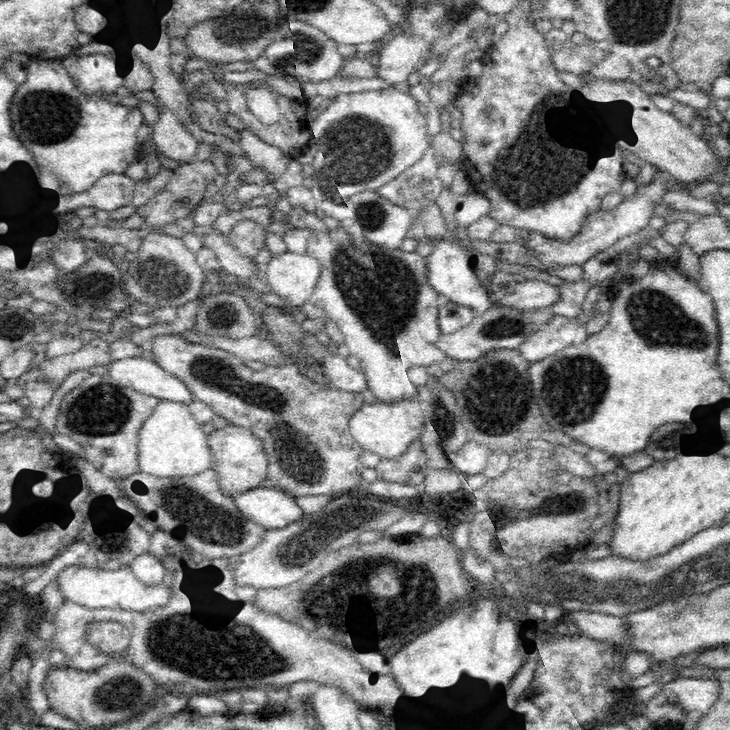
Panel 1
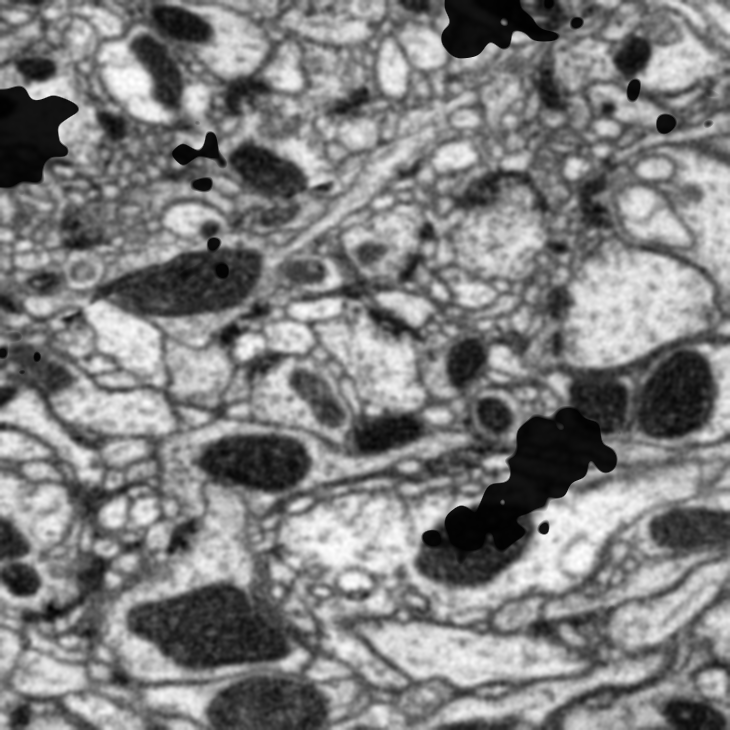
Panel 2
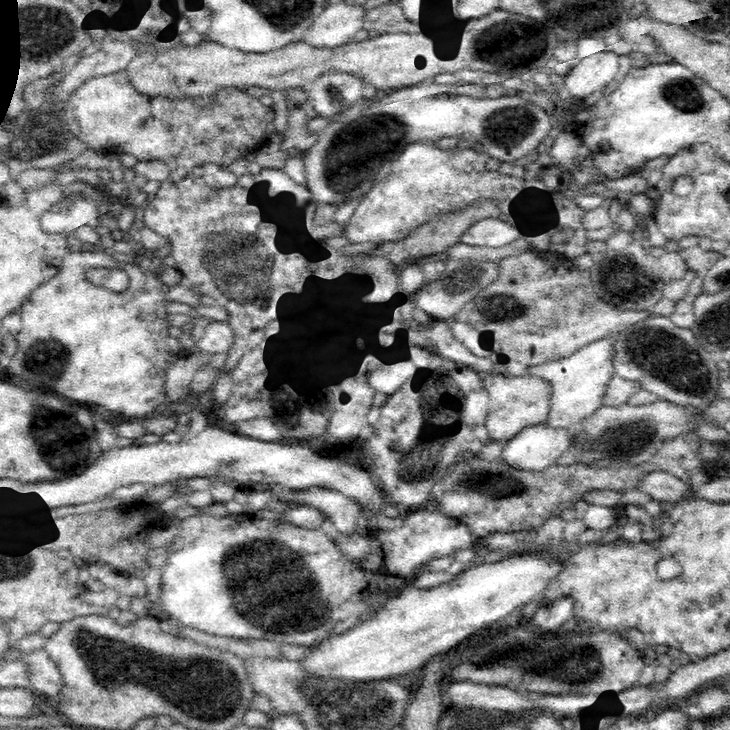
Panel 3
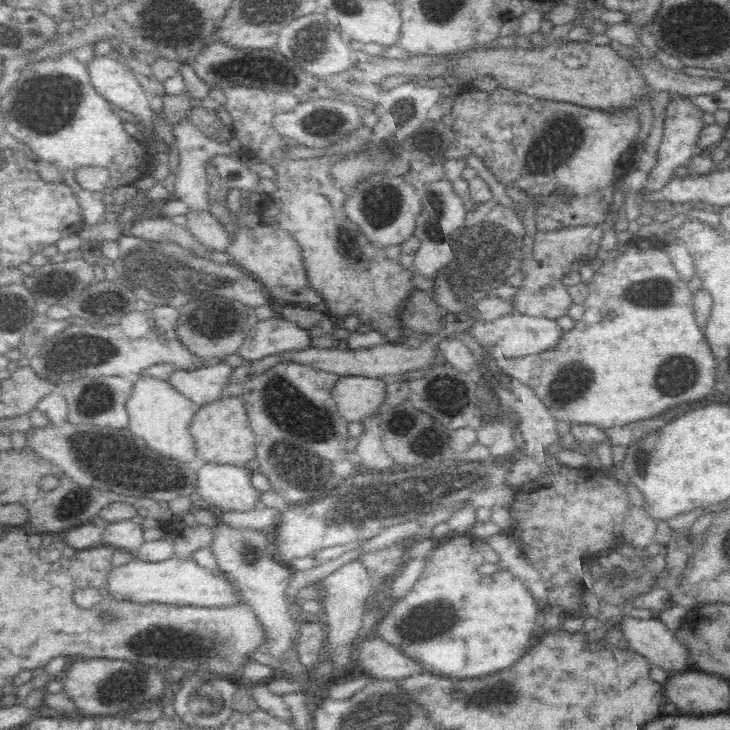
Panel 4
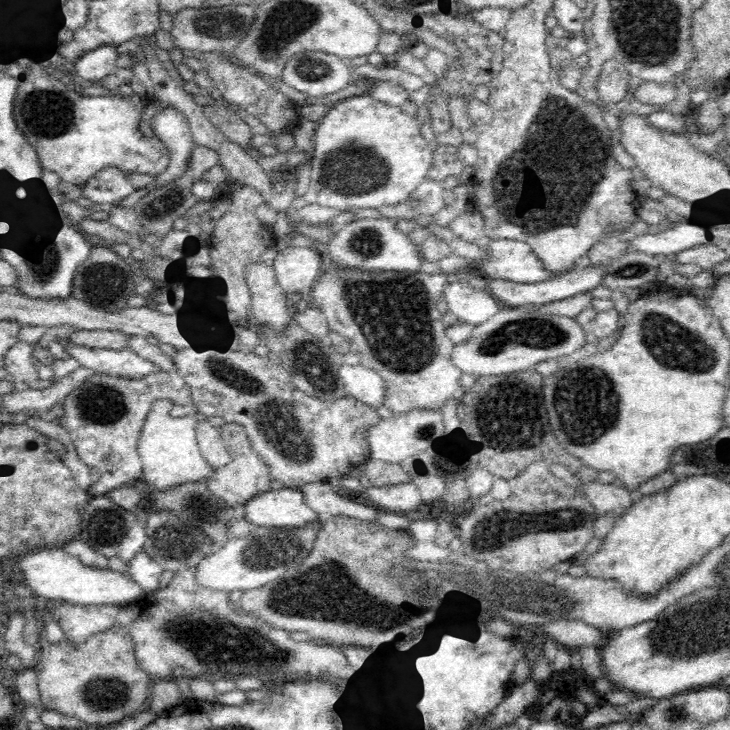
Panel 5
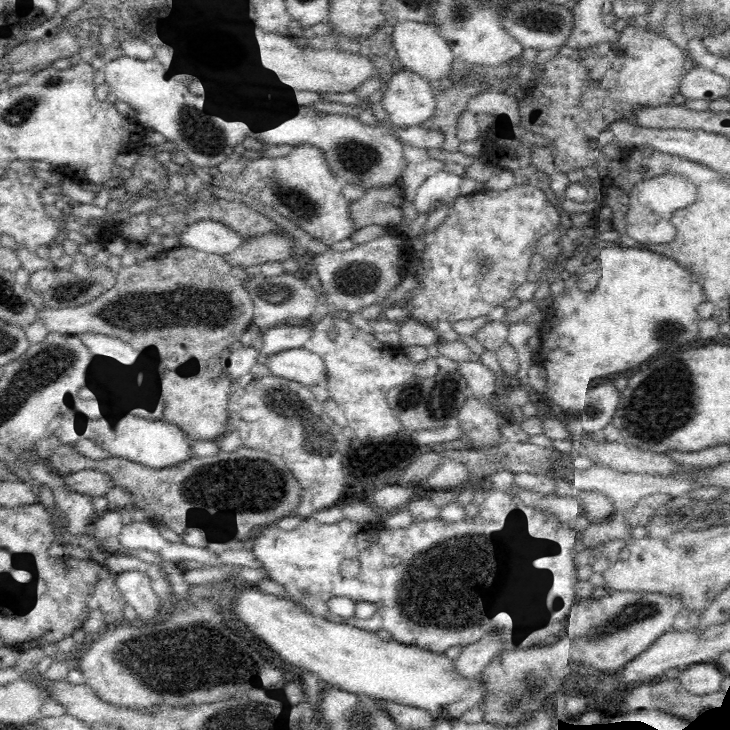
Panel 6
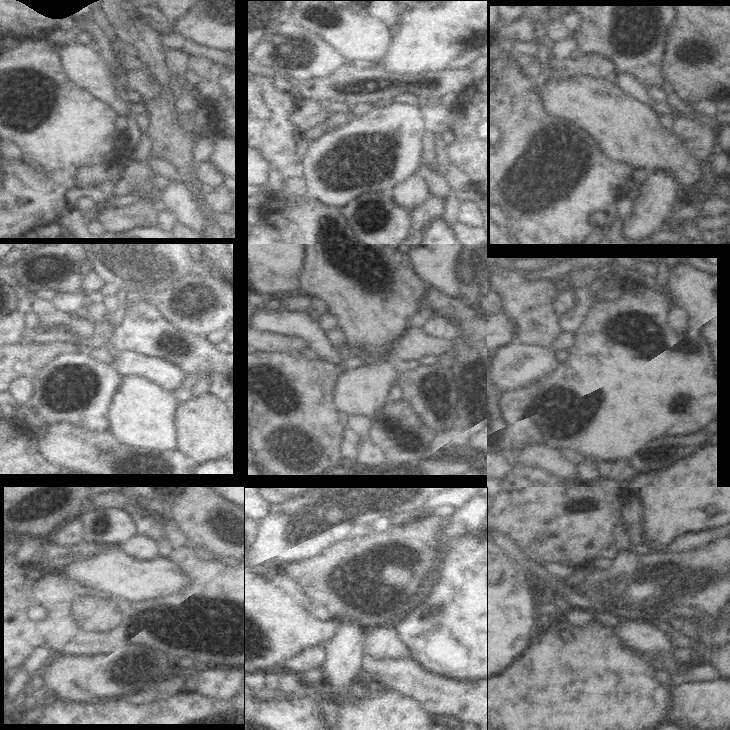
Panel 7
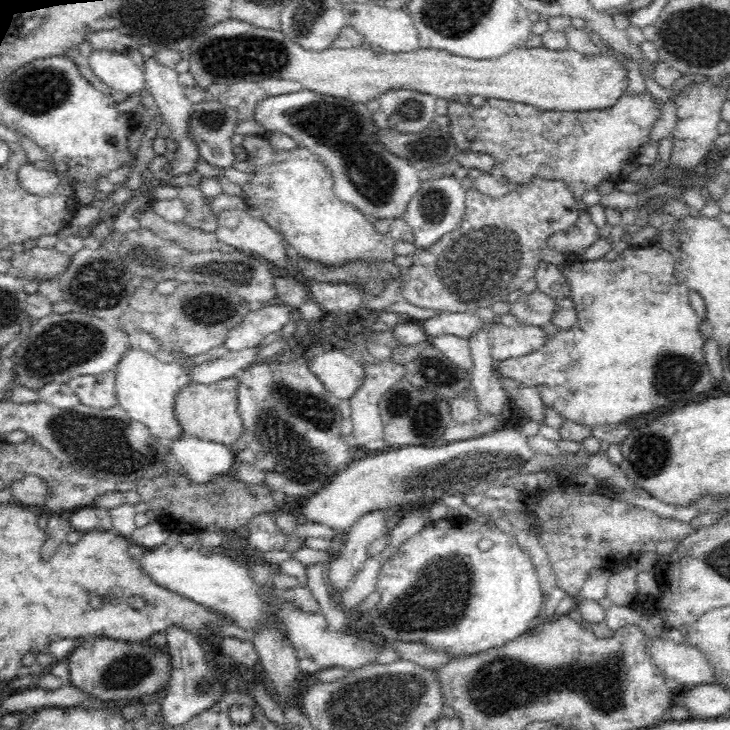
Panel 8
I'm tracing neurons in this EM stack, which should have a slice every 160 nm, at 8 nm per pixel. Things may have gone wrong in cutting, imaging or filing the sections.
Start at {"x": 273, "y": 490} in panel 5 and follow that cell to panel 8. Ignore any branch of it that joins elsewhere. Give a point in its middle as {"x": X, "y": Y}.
{"x": 202, "y": 459}

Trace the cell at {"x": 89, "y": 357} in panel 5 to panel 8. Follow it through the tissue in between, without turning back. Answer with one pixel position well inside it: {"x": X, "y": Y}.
{"x": 228, "y": 366}

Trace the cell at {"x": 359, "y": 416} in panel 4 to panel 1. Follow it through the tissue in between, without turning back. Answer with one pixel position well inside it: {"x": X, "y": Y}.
{"x": 388, "y": 427}

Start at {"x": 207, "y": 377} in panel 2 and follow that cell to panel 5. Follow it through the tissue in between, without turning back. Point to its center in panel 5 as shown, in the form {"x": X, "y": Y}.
{"x": 246, "y": 476}

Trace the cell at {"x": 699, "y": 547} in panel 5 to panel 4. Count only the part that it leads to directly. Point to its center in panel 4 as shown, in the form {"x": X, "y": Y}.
{"x": 709, "y": 454}

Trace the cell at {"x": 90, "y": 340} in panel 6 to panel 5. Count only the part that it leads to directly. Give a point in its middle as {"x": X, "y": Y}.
{"x": 171, "y": 456}

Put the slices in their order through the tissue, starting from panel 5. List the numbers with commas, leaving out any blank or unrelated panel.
5, 1, 7, 4, 8, 3, 6, 2

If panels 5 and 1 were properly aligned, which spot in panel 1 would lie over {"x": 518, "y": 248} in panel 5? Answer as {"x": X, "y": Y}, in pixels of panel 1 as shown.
{"x": 514, "y": 238}

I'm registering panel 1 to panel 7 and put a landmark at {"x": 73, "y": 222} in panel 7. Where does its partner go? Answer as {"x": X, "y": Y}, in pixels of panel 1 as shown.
{"x": 96, "y": 233}

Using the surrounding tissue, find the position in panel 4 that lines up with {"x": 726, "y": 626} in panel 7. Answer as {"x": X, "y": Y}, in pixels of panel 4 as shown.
{"x": 711, "y": 621}

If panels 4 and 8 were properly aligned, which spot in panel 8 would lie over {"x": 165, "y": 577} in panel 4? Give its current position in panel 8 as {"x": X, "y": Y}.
{"x": 161, "y": 567}

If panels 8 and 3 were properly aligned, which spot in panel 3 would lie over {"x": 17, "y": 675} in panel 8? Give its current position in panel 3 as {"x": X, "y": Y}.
{"x": 699, "y": 679}

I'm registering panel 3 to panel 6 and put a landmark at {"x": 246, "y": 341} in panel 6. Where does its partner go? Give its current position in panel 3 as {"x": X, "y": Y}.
{"x": 470, "y": 331}

